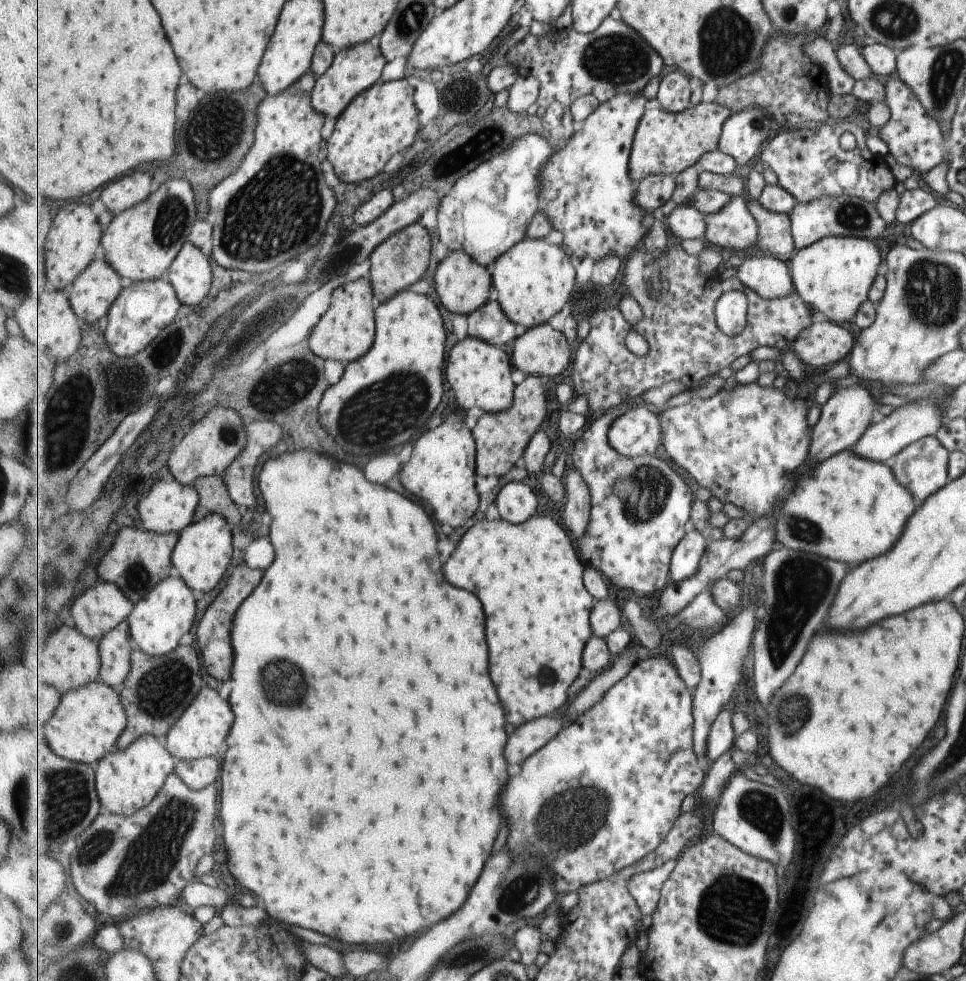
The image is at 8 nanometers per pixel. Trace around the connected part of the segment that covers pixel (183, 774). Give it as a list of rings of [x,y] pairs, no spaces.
[[[205,757],[194,761],[180,760],[175,772],[192,789],[202,789],[212,785],[221,776],[221,768],[215,757]]]

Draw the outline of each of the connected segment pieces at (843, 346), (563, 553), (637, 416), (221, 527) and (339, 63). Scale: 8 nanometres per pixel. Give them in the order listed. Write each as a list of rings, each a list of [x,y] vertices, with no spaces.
[[[819,317],[799,334],[793,350],[807,366],[821,368],[845,358],[853,346],[848,330]]]
[[[533,515],[524,523],[510,523],[501,518],[499,520],[487,522],[479,522],[475,524],[461,540],[459,548],[455,550],[455,554],[451,556],[451,560],[447,562],[447,580],[459,588],[465,590],[475,590],[475,594],[479,594],[479,598],[483,598],[483,604],[487,606],[487,642],[491,646],[491,678],[495,678],[495,686],[499,686],[499,698],[503,702],[503,708],[507,710],[507,720],[515,726],[525,725],[532,720],[550,716],[555,714],[557,710],[561,710],[567,700],[569,700],[569,688],[571,684],[579,678],[581,670],[583,670],[583,653],[586,650],[586,644],[594,635],[591,626],[590,616],[597,600],[594,595],[585,588],[584,582],[584,564],[581,564],[577,550],[573,546],[573,542],[569,540],[569,534],[565,532],[565,528],[561,528],[551,516]]]
[[[638,401],[632,409],[619,415],[611,423],[608,438],[612,447],[629,458],[654,455],[659,444],[662,444],[662,424],[658,411],[647,406],[645,402]]]
[[[209,513],[205,518],[193,521],[186,529],[183,529],[177,546],[175,547],[172,563],[174,571],[198,594],[211,592],[217,586],[221,586],[231,560],[233,560],[233,534],[229,521],[217,513]]]
[[[376,40],[362,42],[350,46],[349,49],[340,50],[337,52],[331,68],[317,78],[312,90],[312,105],[325,116],[334,117],[337,120],[359,94],[380,82],[381,72],[387,62],[388,60]]]

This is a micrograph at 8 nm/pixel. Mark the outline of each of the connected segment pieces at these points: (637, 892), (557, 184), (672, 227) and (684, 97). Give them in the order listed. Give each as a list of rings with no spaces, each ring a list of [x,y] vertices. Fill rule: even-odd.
[[[681,856],[667,861],[652,871],[635,875],[630,882],[631,894],[635,897],[642,913],[652,916],[659,904],[664,884],[671,878]]]
[[[643,92],[627,94],[621,93],[611,98],[610,101],[600,103],[597,110],[595,110],[595,112],[593,112],[593,114],[591,114],[591,116],[583,123],[581,129],[575,132],[569,140],[565,141],[565,143],[561,143],[555,148],[554,154],[548,160],[548,163],[544,167],[544,171],[541,173],[539,178],[541,211],[545,211],[551,219],[551,222],[554,224],[554,228],[562,232],[563,246],[571,252],[573,257],[580,256],[583,262],[591,260],[595,262],[596,260],[605,258],[607,255],[616,254],[627,263],[630,254],[637,249],[639,244],[642,244],[643,238],[645,238],[645,234],[647,234],[648,230],[643,226],[643,224],[641,224],[641,218],[643,218],[645,212],[651,213],[651,211],[647,211],[646,208],[638,206],[638,188],[635,180],[631,178],[630,166],[630,154],[633,150],[634,138],[638,132],[639,123],[642,121],[643,115],[646,113],[645,104],[647,104],[647,99],[648,98],[643,94]]]
[[[691,204],[681,205],[668,217],[665,217],[665,228],[680,240],[699,238],[704,240],[706,233],[706,215]]]
[[[672,70],[660,81],[657,99],[666,111],[680,113],[691,106],[691,82],[685,72]]]

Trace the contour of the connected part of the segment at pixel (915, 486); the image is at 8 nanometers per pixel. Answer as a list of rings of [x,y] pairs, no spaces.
[[[935,436],[923,437],[896,452],[888,466],[896,481],[911,492],[911,498],[923,502],[929,494],[937,492],[949,480],[946,473],[948,454]]]

